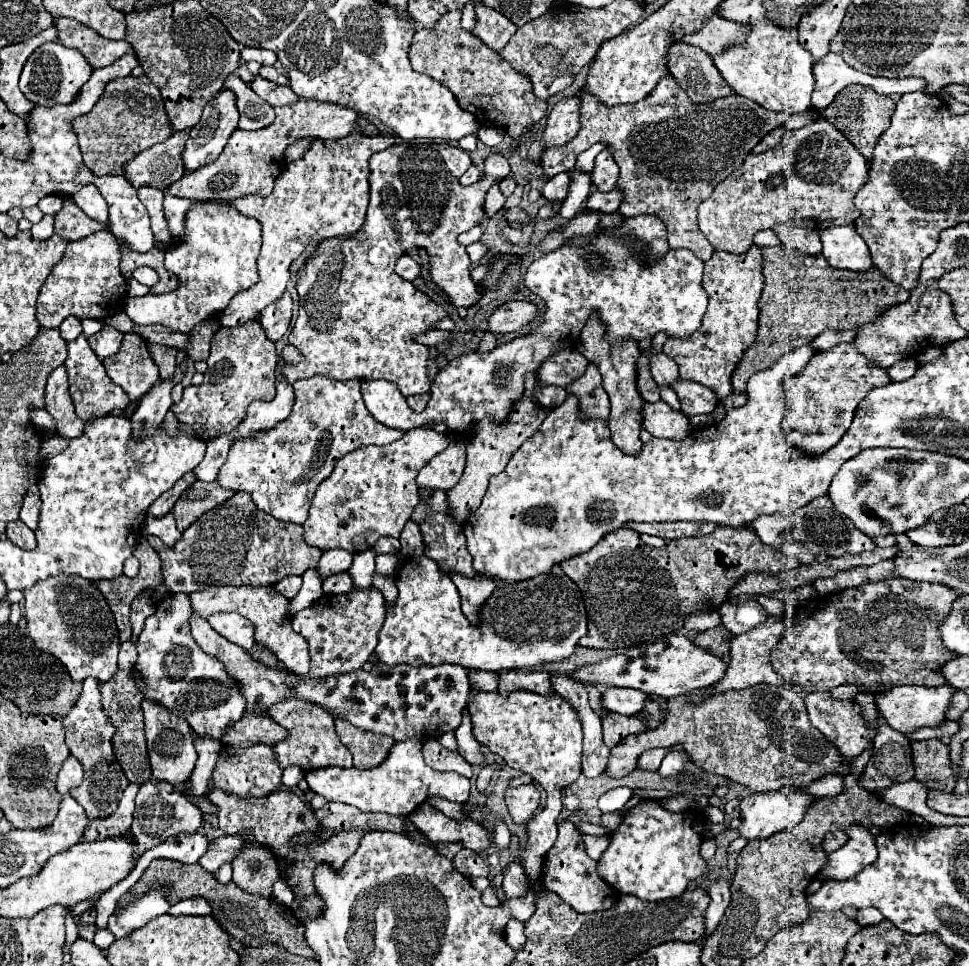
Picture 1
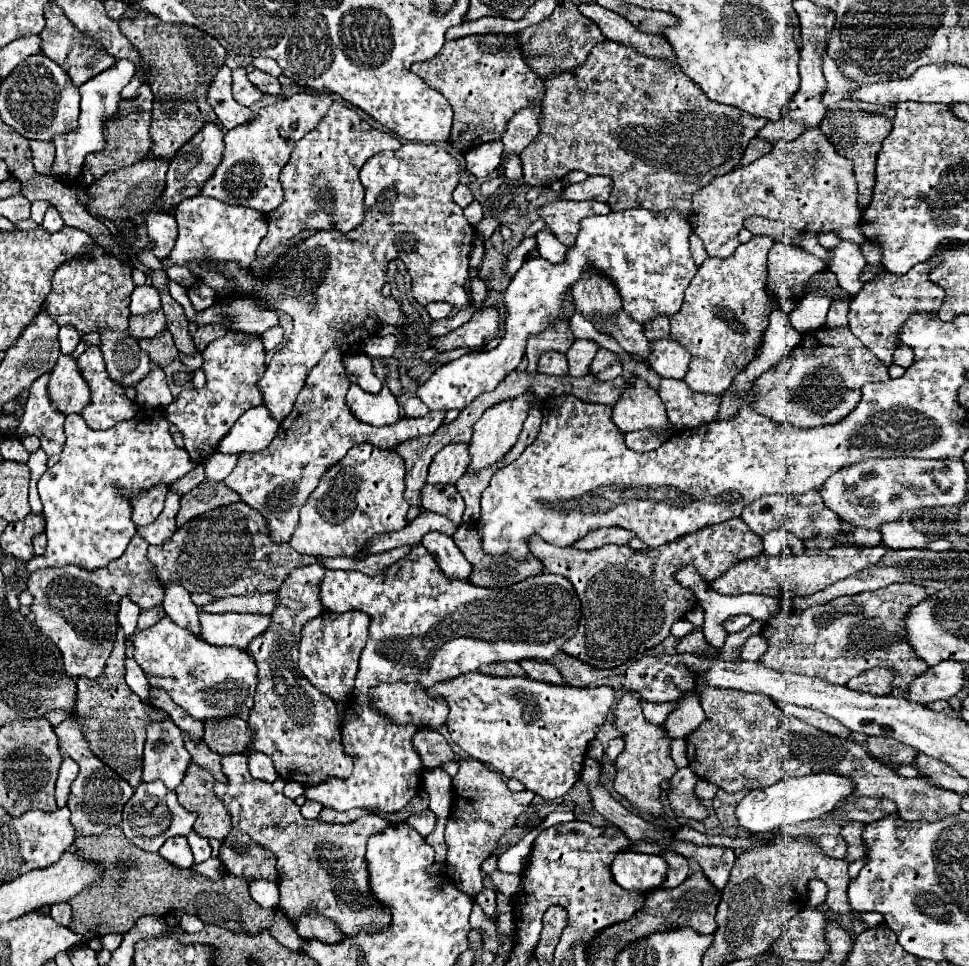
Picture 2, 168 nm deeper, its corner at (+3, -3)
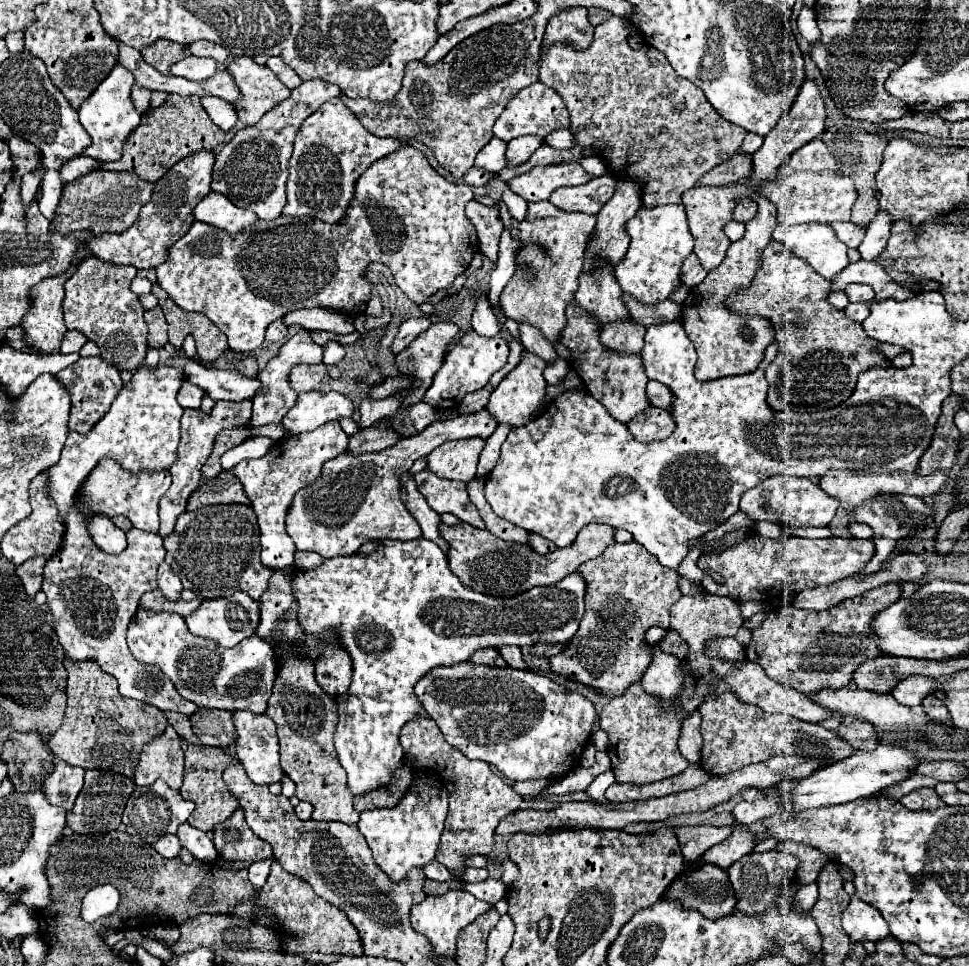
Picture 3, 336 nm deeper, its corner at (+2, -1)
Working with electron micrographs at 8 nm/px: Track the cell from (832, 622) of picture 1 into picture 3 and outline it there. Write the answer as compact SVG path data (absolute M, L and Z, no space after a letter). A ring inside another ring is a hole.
M891 582L855 598L843 600L839 606L823 612L799 610L793 604L785 604L769 612L761 626L753 630L751 642L745 648L745 658L757 662L771 680L803 694L813 694L823 688L843 688L851 682L859 664L881 656L869 622L879 610L887 608L899 598L899 584Z

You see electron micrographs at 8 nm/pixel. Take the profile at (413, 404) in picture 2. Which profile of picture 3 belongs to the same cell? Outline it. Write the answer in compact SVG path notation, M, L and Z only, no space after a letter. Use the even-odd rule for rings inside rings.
M425 402L411 406L411 410L409 410L409 418L413 420L413 426L417 428L417 432L425 430L427 426L431 426L433 422L437 422L437 420L439 420L437 410L435 410L433 406L425 404Z

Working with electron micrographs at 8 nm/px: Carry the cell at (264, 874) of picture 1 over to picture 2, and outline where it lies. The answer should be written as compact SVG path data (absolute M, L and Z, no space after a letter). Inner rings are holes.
M230 832L224 838L224 844L220 848L220 860L230 874L248 882L278 880L274 856L270 856L270 852L266 852L264 848L258 848L258 844L254 844L248 836L242 836L240 832Z

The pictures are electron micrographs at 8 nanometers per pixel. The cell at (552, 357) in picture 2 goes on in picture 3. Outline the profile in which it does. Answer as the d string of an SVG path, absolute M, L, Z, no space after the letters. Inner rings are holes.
M519 322L519 334L521 334L521 344L525 346L525 350L531 350L533 354L537 354L539 358L543 358L545 362L553 362L553 358L557 356L551 342L543 336L543 332L539 328L535 328L529 322Z

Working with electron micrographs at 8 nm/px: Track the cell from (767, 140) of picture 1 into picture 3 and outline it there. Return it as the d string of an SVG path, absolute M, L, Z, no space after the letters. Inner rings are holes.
M735 154L727 162L709 170L707 176L697 180L697 186L723 186L735 180L743 180L747 174L751 174L751 156Z

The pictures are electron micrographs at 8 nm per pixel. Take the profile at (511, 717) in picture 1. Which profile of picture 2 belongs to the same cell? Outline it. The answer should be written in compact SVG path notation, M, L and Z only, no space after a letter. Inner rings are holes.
M472 672L458 676L458 680L448 680L428 688L430 696L444 696L450 708L448 714L448 732L452 740L472 758L492 764L506 778L518 778L534 794L556 800L574 786L582 772L582 762L588 750L590 740L596 738L596 728L600 728L616 704L614 688L596 686L596 688L558 688L554 684L534 682L530 678L494 678L482 672Z

